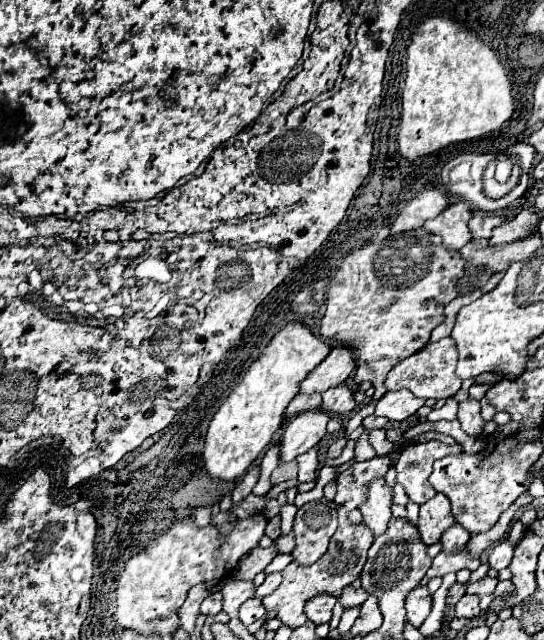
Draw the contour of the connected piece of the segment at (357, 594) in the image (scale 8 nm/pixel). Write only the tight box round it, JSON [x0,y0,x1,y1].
[340,582,368,608]

